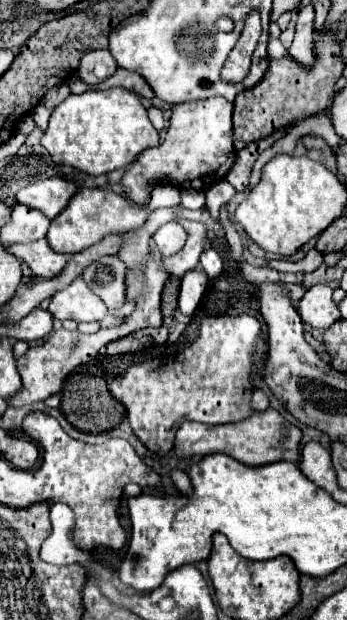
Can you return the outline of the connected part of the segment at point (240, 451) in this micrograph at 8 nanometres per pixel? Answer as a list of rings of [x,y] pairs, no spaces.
[[[266,409],[262,413],[254,413],[252,417],[244,421],[216,425],[216,427],[196,423],[196,421],[184,421],[176,433],[174,445],[184,445],[184,447],[176,447],[178,457],[182,455],[184,457],[204,457],[208,453],[226,453],[244,465],[266,465],[266,463],[276,463],[276,461],[298,463],[300,439],[302,439],[302,433],[296,425],[288,423],[278,411]]]

